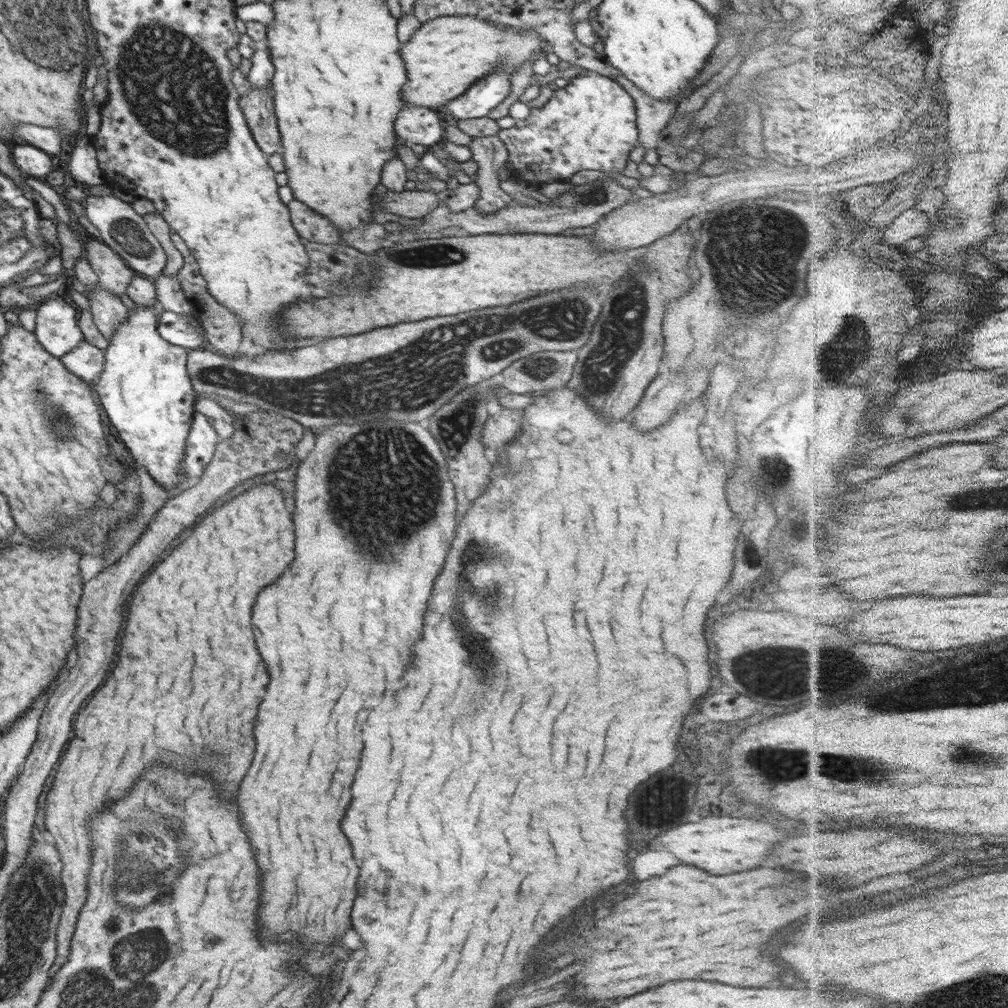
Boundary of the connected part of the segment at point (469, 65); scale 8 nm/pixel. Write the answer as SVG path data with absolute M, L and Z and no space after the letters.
M438 16L422 22L400 50L408 74L402 98L416 107L442 111L446 104L463 95L476 80L488 73L504 69L513 74L524 61L531 58L534 62L532 57L547 44L534 29L494 24L479 16Z

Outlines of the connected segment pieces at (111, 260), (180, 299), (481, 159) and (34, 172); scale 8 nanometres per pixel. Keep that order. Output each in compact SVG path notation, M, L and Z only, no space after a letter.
M82 231L85 238L85 254L89 266L98 275L99 287L112 296L121 298L128 292L128 284L138 274L127 267L126 262L101 240Z
M162 272L153 281L158 295L158 304L163 310L192 317L191 312L194 308L185 298L177 277Z
M496 135L474 137L469 144L472 158L477 162L475 183L479 186L479 196L474 207L482 214L490 214L514 201L512 196L500 189L498 170L509 162L509 152Z
M17 144L11 154L12 162L22 170L25 177L33 176L44 180L47 174L54 170L51 155L35 146Z

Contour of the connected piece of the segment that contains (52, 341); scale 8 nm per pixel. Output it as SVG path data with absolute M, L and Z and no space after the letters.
M62 297L50 298L36 308L35 330L38 342L55 358L76 348L83 334L76 321L76 309Z

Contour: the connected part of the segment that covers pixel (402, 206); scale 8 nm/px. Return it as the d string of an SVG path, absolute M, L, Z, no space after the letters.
M387 191L383 196L372 194L372 203L379 202L387 212L405 216L406 218L422 219L430 214L437 206L440 200L436 193L432 191Z

